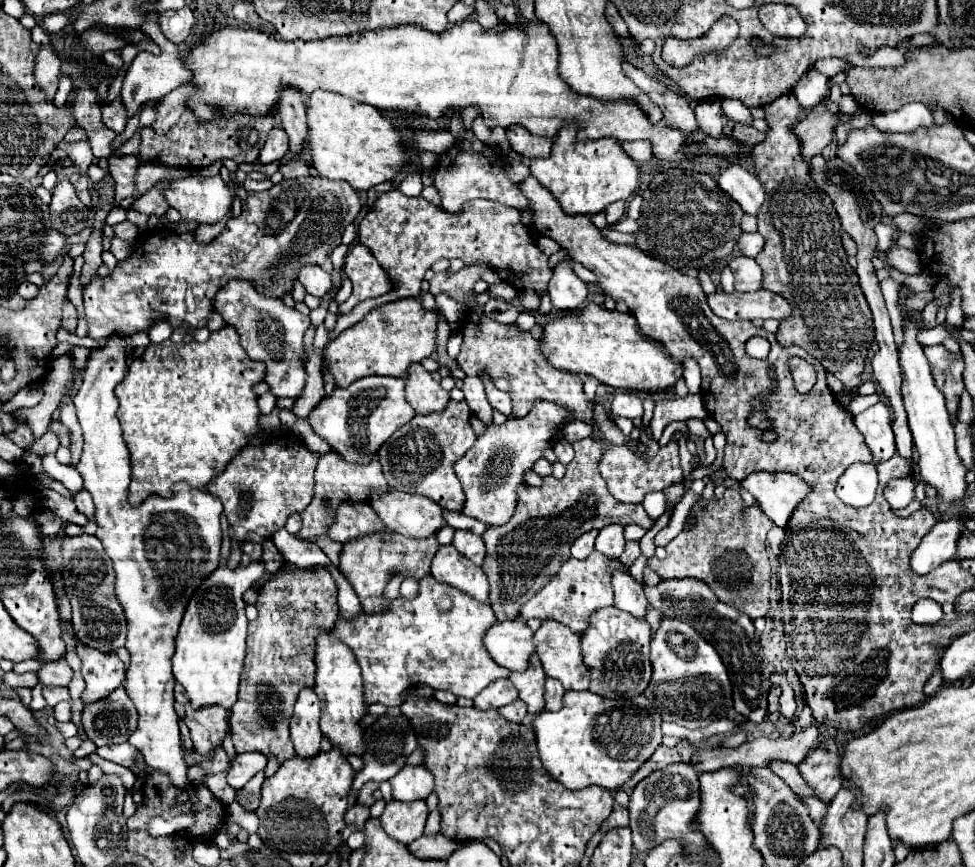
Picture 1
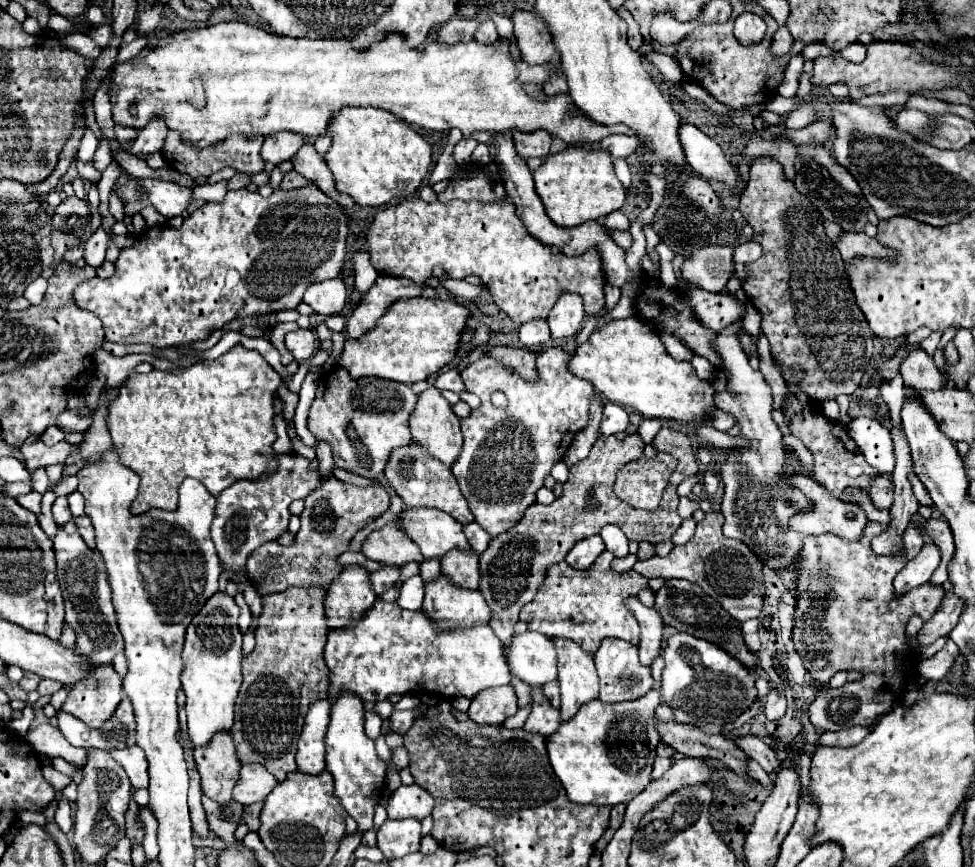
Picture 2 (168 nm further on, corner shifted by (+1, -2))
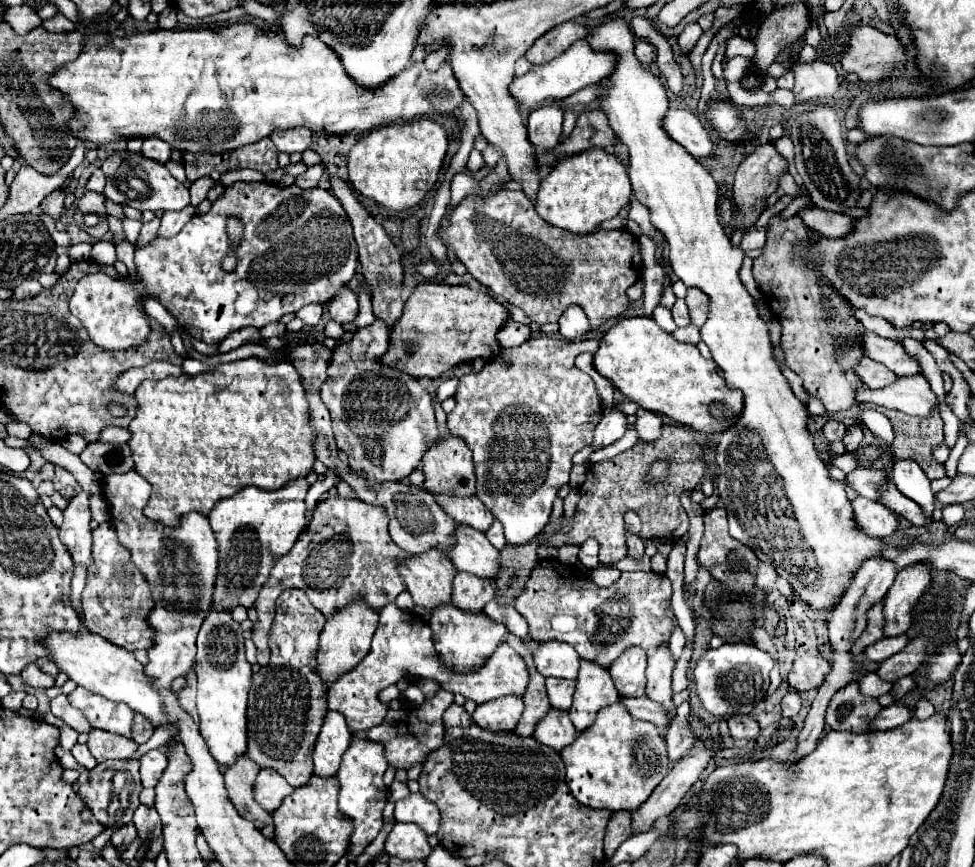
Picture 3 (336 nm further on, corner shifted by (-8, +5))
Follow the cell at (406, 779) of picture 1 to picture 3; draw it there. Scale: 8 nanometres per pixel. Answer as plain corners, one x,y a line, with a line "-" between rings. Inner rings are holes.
409,793
395,803
395,821
417,823
427,835
433,835
439,829
439,809
421,793

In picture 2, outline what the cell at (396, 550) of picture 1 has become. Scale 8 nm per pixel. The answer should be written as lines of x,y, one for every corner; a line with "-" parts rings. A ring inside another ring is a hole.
346,566
326,592
324,614
328,618
328,630
354,628
358,616
372,608
374,600
376,594
370,588
370,572
362,566

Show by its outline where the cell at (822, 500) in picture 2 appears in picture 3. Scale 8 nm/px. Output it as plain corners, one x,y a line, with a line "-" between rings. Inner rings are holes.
857,497
851,501
853,517
859,531
869,537
889,537
897,527
897,517
885,505
877,501
867,501
865,497

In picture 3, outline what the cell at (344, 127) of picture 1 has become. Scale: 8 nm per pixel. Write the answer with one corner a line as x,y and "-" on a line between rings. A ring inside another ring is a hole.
413,119
407,123
391,123
375,127
359,137
349,153
349,183
363,197
375,199
379,205
401,211
417,205
439,179
445,157
445,129
431,119

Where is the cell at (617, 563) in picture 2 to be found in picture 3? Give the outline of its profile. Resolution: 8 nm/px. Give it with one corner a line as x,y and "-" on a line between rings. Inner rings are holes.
599,565
599,569
589,573
589,579
595,581
599,587
609,587
611,583
615,583
615,579
621,575
619,569
615,567
607,567
607,565

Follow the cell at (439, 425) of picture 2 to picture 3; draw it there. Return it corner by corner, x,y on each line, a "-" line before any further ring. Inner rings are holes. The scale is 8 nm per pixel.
451,431
445,437
437,437
431,445
427,445
427,453
423,455
421,469
425,473
423,487
431,493
447,493
447,495
475,495
475,473
471,461
471,449
463,437
455,437

